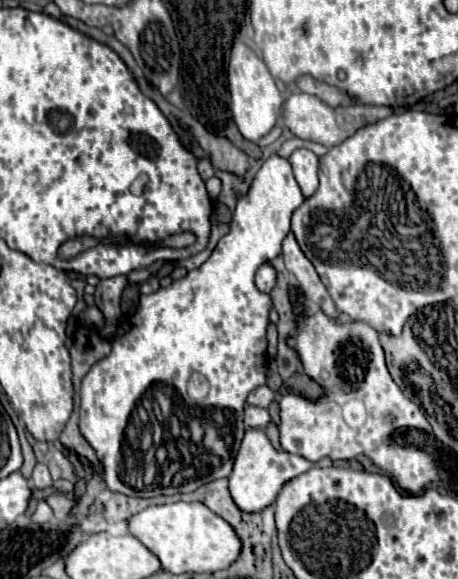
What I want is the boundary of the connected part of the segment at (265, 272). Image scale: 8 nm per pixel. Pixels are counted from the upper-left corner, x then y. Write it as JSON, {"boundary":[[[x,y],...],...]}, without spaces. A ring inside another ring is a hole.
{"boundary":[[[262,264],[256,272],[256,288],[268,294],[274,284],[276,284],[276,270],[270,264]]]}

